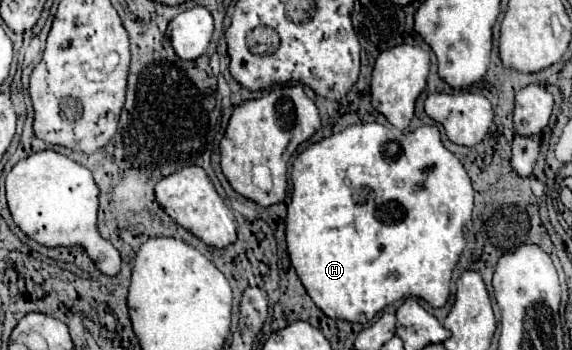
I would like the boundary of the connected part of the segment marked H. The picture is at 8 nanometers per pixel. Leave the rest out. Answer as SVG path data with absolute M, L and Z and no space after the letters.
M380 123L352 125L328 139L322 139L320 143L312 143L298 155L298 159L292 165L292 199L286 215L286 241L288 241L290 261L312 301L332 319L344 319L364 325L372 321L374 315L382 311L386 305L392 305L394 301L406 297L418 297L430 303L432 307L444 307L450 297L452 271L466 245L462 229L466 221L470 221L472 217L472 207L474 207L474 189L470 177L464 165L456 159L456 155L442 145L440 131L436 125L422 125L410 133L402 133L398 129L386 129Z

